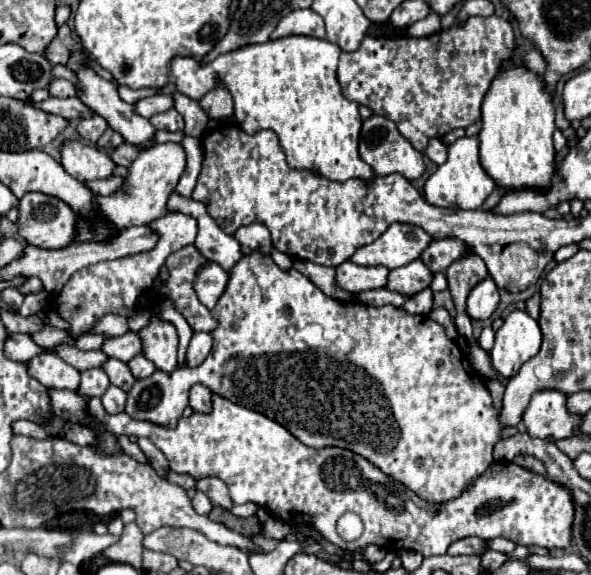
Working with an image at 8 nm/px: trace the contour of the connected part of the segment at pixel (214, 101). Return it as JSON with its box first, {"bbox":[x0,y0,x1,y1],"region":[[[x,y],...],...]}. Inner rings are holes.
{"bbox":[199,86,233,120],"region":[[[217,86],[215,90],[207,92],[199,100],[199,104],[211,120],[223,120],[223,118],[233,116],[233,98],[223,86]]]}

